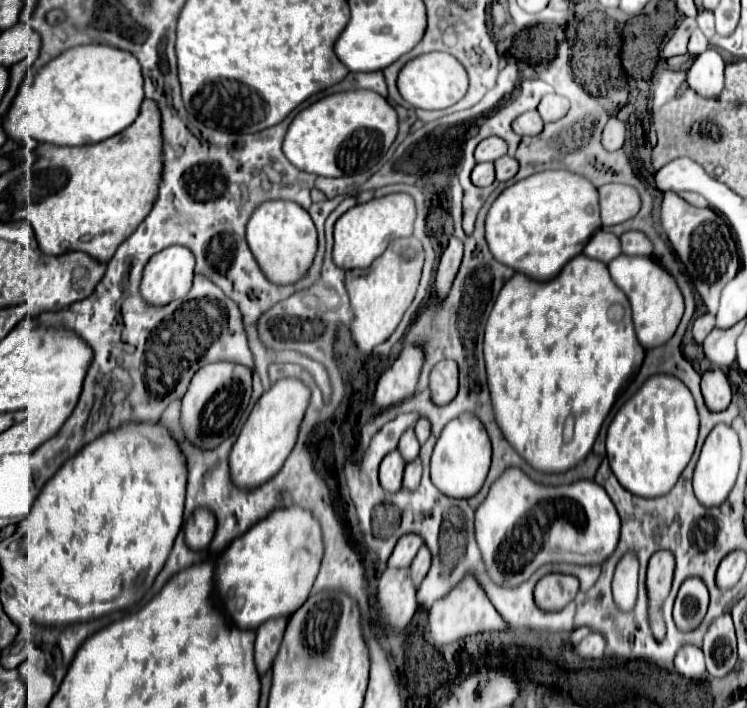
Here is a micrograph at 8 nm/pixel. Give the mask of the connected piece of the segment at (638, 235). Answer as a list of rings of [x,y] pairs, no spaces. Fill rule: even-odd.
[[[625,232],[619,240],[621,240],[623,254],[629,254],[629,256],[635,256],[635,254],[649,256],[653,250],[649,238],[643,232]]]

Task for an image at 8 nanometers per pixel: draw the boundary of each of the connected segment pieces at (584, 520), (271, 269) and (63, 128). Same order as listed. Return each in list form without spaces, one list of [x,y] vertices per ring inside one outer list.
[[[519,468],[505,470],[475,510],[475,538],[489,578],[497,586],[519,586],[547,562],[603,564],[617,548],[619,514],[605,488],[593,480],[563,486],[533,482]]]
[[[265,200],[253,210],[247,222],[249,248],[263,268],[265,276],[275,284],[297,282],[313,262],[317,252],[317,230],[307,210],[291,200]]]
[[[101,44],[75,46],[59,54],[57,58],[53,58],[41,70],[37,70],[37,74],[31,80],[29,78],[23,80],[1,124],[5,124],[7,140],[15,144],[25,144],[29,138],[33,138],[39,144],[71,146],[71,148],[97,144],[101,140],[107,140],[123,132],[137,118],[141,100],[143,100],[141,66],[129,52],[117,50],[113,46],[101,46]]]

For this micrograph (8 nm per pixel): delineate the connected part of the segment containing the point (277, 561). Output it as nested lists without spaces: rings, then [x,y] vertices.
[[[301,506],[277,508],[219,554],[215,562],[215,586],[233,622],[239,628],[255,630],[269,618],[291,616],[301,608],[319,572],[321,556],[321,528],[313,514]]]

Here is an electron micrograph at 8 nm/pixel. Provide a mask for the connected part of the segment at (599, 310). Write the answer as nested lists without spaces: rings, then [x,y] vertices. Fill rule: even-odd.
[[[579,254],[549,282],[537,282],[523,274],[515,274],[505,282],[485,326],[483,354],[495,420],[505,440],[509,440],[517,454],[535,470],[567,472],[591,452],[599,428],[615,402],[617,390],[639,370],[645,350],[637,342],[629,302],[613,284],[607,266]],[[613,304],[625,308],[623,322],[613,322],[609,318],[609,308]]]

